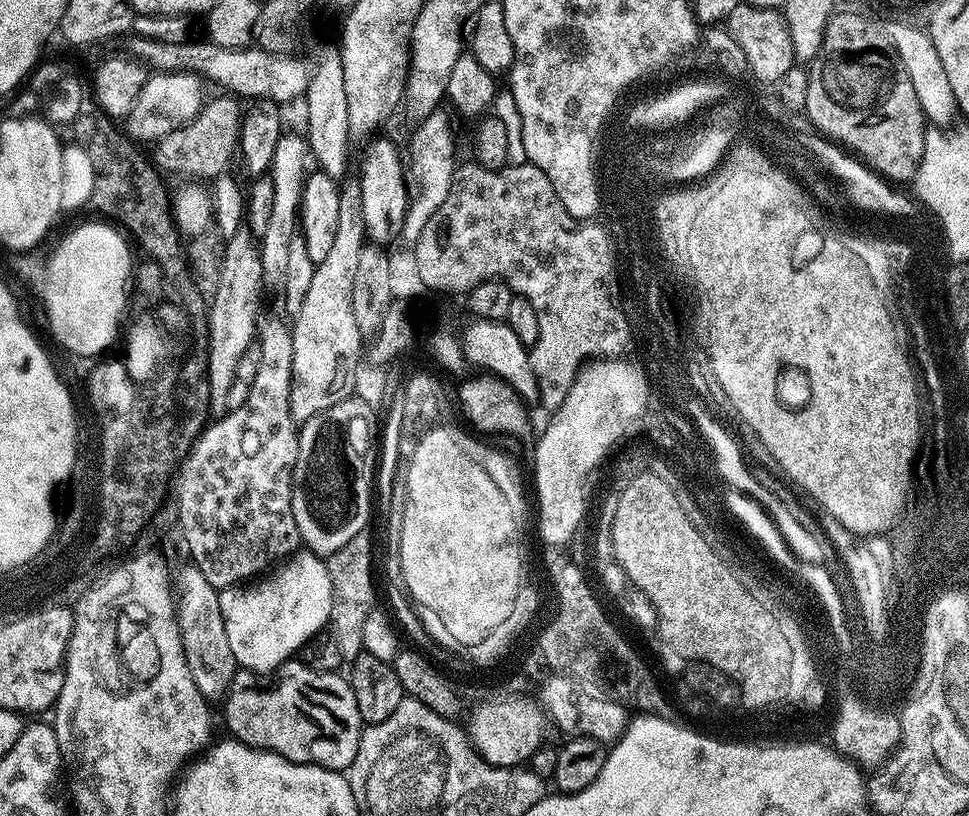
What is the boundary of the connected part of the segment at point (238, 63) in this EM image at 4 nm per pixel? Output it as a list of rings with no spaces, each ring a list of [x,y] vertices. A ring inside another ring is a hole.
[[[136,36],[133,39],[131,55],[142,62],[146,62],[149,69],[156,72],[195,72],[197,76],[205,81],[213,80],[216,84],[221,84],[225,93],[231,94],[237,98],[252,96],[256,100],[272,100],[275,104],[287,106],[291,100],[299,101],[304,93],[308,91],[308,82],[310,79],[310,64],[298,57],[296,54],[277,54],[275,52],[265,52],[262,48],[249,46],[243,48],[223,48],[217,44],[201,38],[197,44],[188,44],[189,42],[177,42],[175,40],[151,40],[149,36]]]

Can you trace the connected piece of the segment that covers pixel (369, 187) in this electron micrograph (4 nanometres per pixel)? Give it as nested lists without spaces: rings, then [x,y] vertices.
[[[372,138],[367,141],[368,144],[364,148],[364,157],[360,160],[360,177],[358,177],[358,183],[360,185],[360,197],[362,198],[362,218],[366,218],[366,230],[368,231],[367,239],[376,245],[388,246],[388,243],[391,242],[392,239],[397,239],[397,236],[400,233],[402,226],[404,225],[404,219],[406,218],[406,214],[408,213],[408,202],[410,199],[410,184],[406,179],[406,164],[402,159],[402,152],[396,149],[396,144],[392,140],[376,140],[380,138]]]

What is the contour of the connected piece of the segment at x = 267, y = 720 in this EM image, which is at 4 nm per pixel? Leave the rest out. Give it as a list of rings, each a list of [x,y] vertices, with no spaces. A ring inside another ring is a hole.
[[[299,662],[281,664],[267,674],[237,670],[222,703],[224,724],[235,739],[262,752],[278,754],[292,764],[316,764],[320,768],[347,770],[352,767],[354,754],[358,754],[362,731],[358,702],[354,702],[354,690],[347,679],[336,672],[315,672]]]

